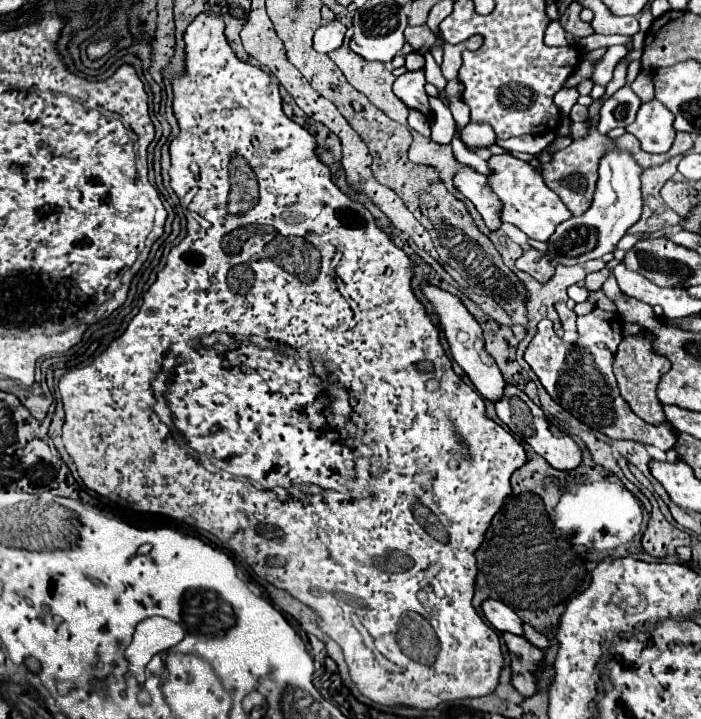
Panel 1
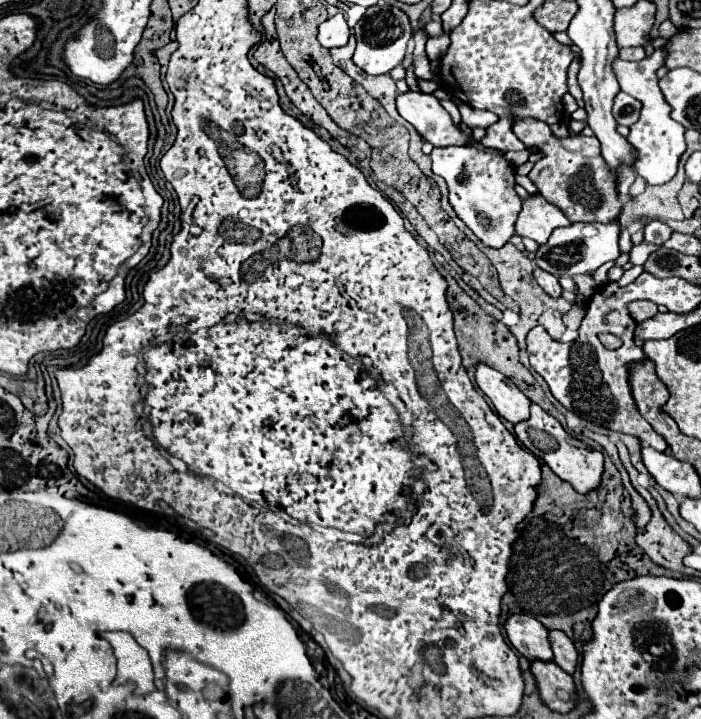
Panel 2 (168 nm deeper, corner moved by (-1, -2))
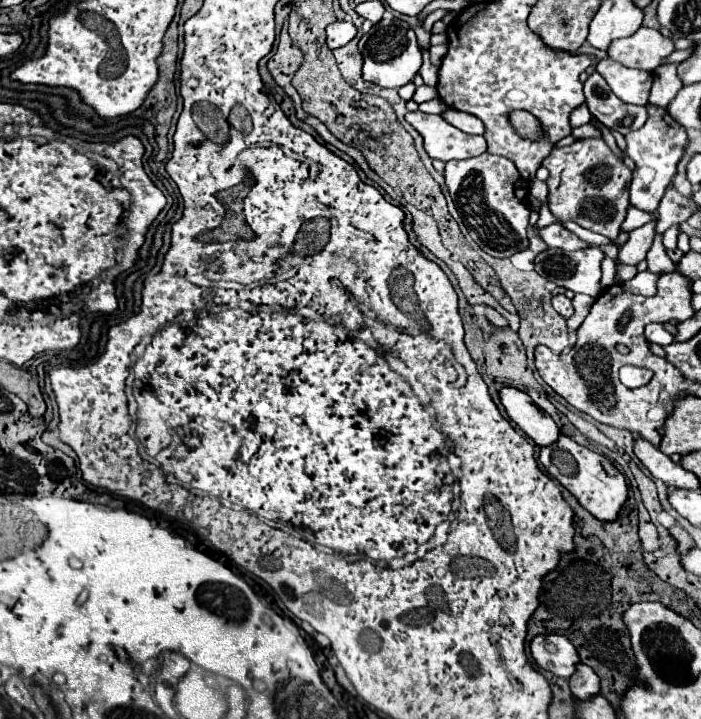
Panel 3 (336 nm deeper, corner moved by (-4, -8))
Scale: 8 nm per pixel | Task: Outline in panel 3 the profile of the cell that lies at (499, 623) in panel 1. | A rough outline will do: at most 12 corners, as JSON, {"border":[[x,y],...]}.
{"border":[[536,635],[530,655],[540,669],[570,677],[580,661],[560,635]]}

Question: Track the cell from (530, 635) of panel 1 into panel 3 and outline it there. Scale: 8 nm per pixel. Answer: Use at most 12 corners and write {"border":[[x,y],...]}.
{"border":[[576,665],[570,677],[574,697],[592,697],[600,679],[588,665]]}

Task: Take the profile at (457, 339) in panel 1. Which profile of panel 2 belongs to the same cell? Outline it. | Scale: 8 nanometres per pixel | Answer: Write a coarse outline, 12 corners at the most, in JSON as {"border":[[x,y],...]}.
{"border":[[477,365],[479,389],[499,417],[527,421],[531,399],[497,369]]}

